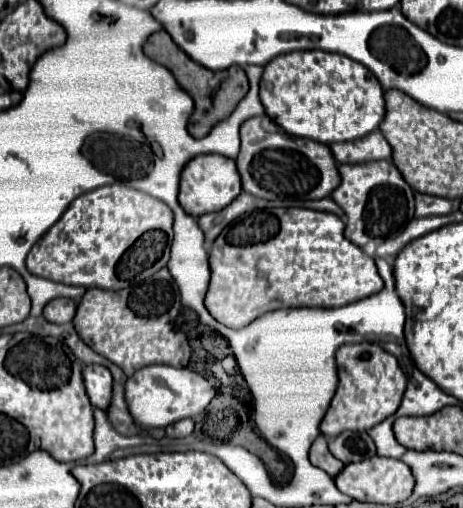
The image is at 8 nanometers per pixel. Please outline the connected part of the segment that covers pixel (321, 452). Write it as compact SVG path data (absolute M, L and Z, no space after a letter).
M318 437L318 439L312 443L310 463L316 465L316 467L320 467L320 469L324 469L330 477L336 477L336 475L342 471L342 467L344 467L344 463L338 461L338 459L330 453L324 437Z

